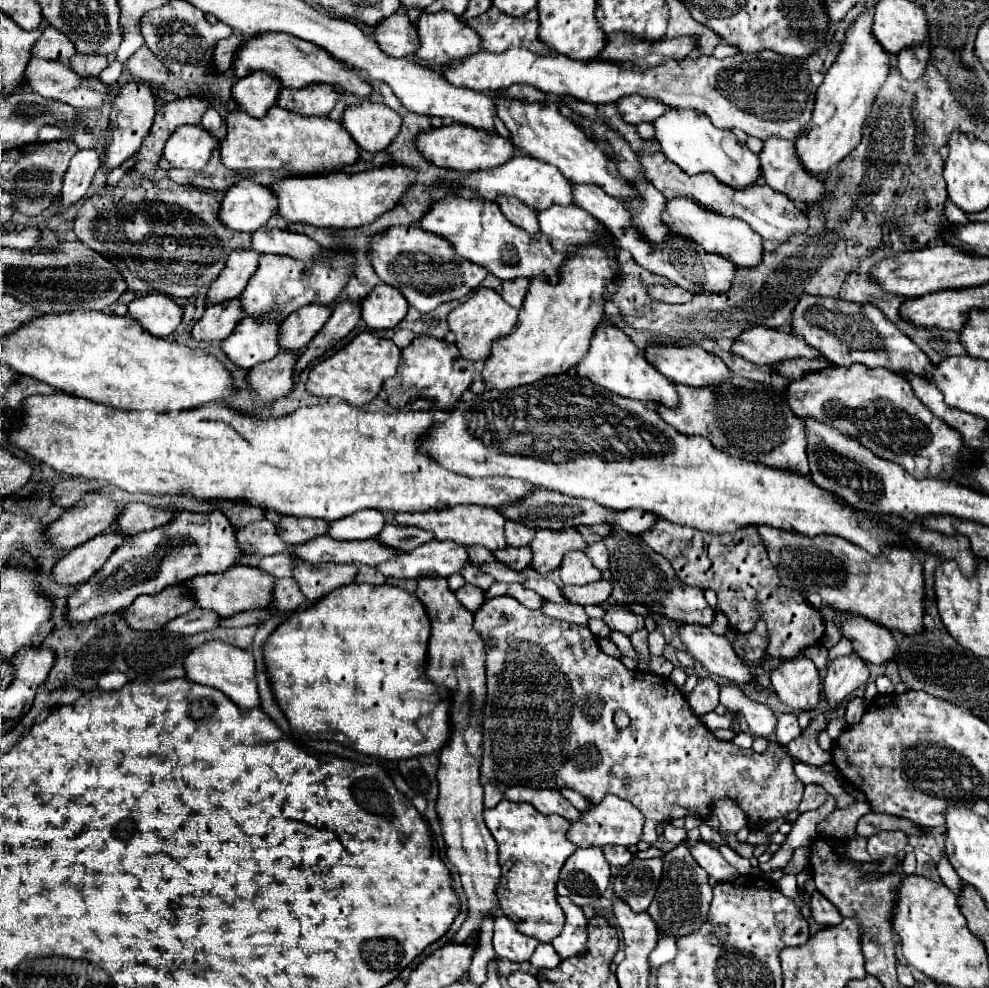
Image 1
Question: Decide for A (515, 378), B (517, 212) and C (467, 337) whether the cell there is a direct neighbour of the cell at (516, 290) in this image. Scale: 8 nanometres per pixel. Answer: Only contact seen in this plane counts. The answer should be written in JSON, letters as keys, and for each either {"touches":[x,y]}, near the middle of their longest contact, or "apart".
{"A":{"touches":[525,295]},"B":"apart","C":{"touches":[507,302]}}

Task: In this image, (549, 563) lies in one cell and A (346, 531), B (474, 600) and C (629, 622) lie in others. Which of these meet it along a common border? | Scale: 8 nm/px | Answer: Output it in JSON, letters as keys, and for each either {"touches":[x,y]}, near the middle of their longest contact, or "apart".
{"A":"apart","B":"apart","C":"apart"}

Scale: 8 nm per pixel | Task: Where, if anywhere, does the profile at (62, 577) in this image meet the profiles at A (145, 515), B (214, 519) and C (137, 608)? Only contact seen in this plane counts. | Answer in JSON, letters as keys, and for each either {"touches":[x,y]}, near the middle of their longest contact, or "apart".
{"A":{"touches":[119,531]},"B":{"touches":[103,563]},"C":"apart"}

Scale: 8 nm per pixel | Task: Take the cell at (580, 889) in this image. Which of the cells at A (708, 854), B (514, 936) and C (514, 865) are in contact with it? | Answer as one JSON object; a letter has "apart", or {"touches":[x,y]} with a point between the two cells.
{"A":"apart","B":"apart","C":{"touches":[561,869]}}

